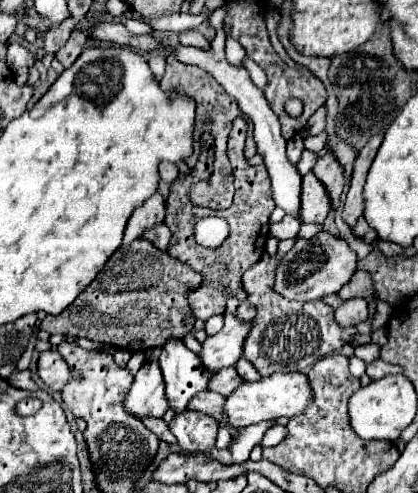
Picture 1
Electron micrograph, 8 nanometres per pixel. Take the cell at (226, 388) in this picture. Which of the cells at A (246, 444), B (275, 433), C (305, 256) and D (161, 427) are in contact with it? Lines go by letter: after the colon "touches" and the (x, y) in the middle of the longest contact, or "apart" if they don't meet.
A: apart
B: apart
C: apart
D: apart

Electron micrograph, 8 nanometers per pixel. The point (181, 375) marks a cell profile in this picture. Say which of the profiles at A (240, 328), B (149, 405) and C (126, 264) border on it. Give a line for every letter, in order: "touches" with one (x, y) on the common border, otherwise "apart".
A: touches (202, 363)
B: touches (164, 382)
C: touches (170, 337)

